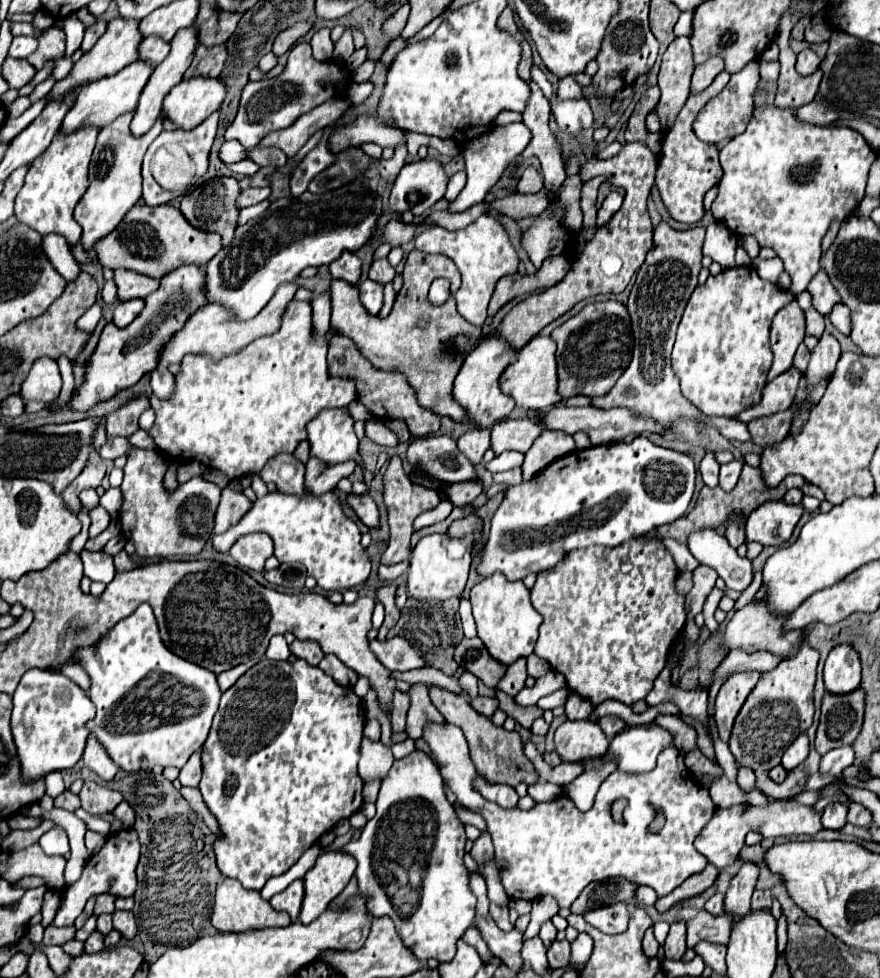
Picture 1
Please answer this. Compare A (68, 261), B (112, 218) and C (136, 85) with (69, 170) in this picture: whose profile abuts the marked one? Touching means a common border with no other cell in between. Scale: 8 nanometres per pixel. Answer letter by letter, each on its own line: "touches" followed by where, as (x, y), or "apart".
A: touches (58, 235)
B: touches (87, 187)
C: touches (79, 127)

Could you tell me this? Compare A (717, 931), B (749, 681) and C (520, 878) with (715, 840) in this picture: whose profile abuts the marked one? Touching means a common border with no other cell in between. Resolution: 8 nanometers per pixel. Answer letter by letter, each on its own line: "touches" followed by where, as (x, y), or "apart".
A: apart
B: apart
C: touches (698, 834)

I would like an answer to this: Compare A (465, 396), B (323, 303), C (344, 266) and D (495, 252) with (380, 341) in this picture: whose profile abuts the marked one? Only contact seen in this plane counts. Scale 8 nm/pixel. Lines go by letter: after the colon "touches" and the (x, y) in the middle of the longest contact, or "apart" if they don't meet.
A: touches (456, 400)
B: touches (331, 308)
C: touches (346, 282)
D: touches (459, 285)

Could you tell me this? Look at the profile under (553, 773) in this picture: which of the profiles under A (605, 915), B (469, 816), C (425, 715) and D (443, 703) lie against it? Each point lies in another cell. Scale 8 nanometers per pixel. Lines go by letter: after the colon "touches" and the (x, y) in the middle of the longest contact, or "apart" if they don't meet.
A: apart
B: apart
C: apart
D: touches (530, 761)

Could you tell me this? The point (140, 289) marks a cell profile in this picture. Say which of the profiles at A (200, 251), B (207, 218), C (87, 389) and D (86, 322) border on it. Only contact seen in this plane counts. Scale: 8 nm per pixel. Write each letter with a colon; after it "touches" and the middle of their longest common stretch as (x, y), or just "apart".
A: touches (137, 272)
B: apart
C: touches (153, 291)
D: apart

